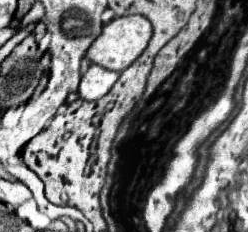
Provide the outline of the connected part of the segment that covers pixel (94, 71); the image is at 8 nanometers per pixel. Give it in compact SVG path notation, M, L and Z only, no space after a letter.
M91 65L87 69L87 73L81 77L79 83L79 97L85 101L95 101L99 97L103 97L119 79L117 71L99 67L99 65Z

